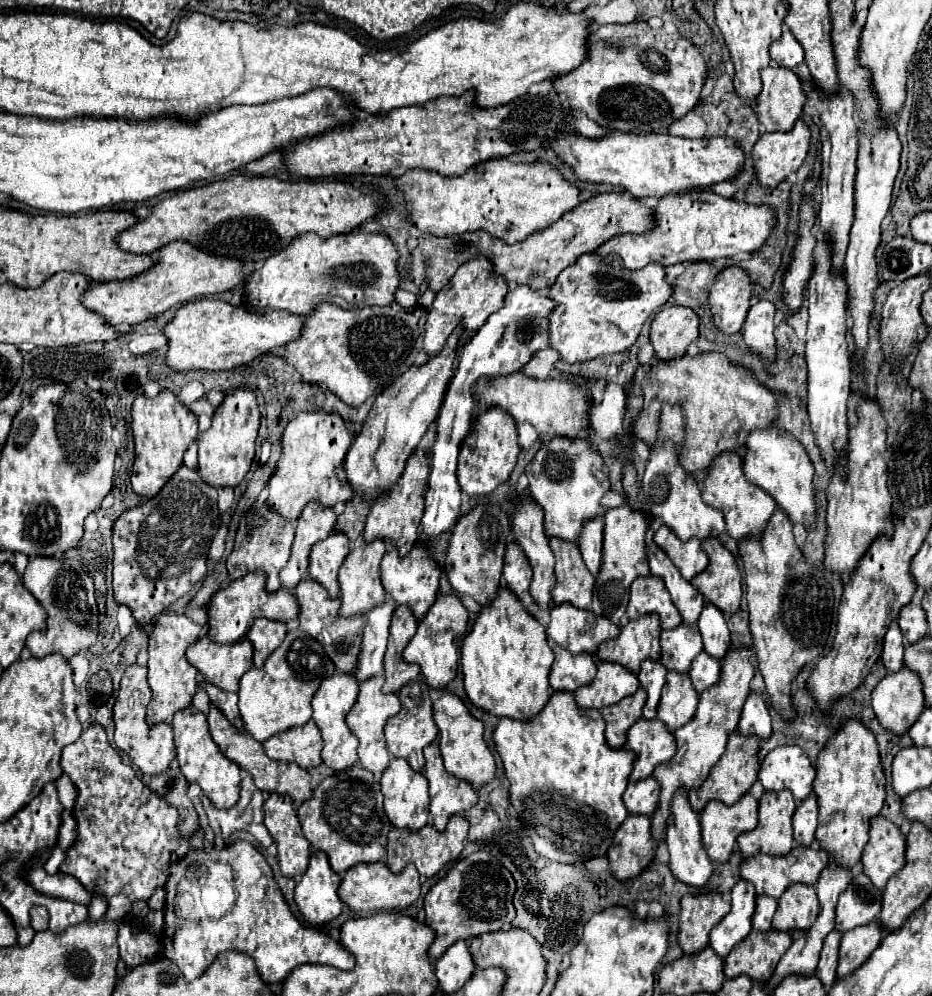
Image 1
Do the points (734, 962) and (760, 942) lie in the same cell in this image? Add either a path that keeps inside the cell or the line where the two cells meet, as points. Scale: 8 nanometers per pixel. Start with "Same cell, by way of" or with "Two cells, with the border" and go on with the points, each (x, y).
Same cell, by way of (732, 958), (752, 959)

